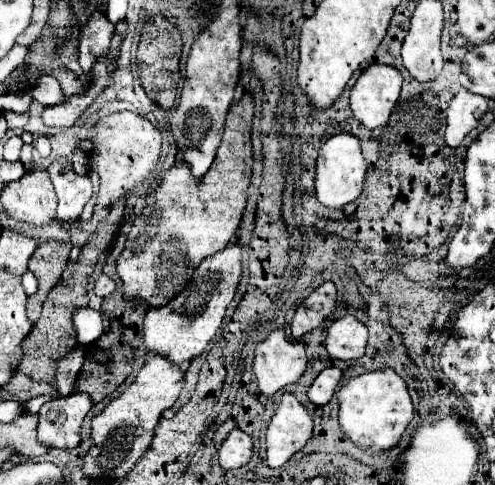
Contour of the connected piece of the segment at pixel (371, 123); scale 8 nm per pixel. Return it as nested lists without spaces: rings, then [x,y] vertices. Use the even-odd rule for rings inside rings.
[[[373,63],[361,71],[351,89],[351,111],[369,129],[387,123],[401,91],[403,77],[391,65]]]

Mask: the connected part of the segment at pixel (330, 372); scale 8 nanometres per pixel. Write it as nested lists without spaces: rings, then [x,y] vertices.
[[[327,367],[323,369],[317,379],[313,381],[313,385],[309,387],[309,399],[315,403],[315,405],[325,405],[331,401],[337,385],[341,381],[341,369],[337,367]]]

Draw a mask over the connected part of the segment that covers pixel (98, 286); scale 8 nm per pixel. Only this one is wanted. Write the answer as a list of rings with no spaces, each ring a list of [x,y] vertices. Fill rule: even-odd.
[[[99,275],[99,279],[95,281],[93,291],[95,291],[97,297],[107,297],[107,295],[111,295],[115,291],[115,281],[109,279],[107,275]]]

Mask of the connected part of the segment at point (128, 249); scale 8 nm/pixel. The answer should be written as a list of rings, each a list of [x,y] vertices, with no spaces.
[[[245,93],[227,113],[223,141],[205,177],[195,181],[189,165],[177,163],[163,175],[155,193],[147,197],[143,211],[133,221],[127,235],[127,245],[117,259],[117,273],[123,281],[123,293],[127,299],[143,299],[149,307],[165,305],[171,297],[185,289],[193,269],[205,257],[231,243],[233,233],[239,227],[247,203],[247,187],[251,183],[253,113],[253,97],[251,93]]]

